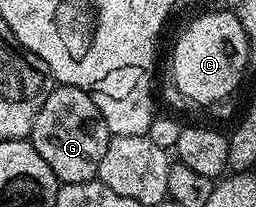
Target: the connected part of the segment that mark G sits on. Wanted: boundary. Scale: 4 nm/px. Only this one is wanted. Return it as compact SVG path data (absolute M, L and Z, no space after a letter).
M57 84L35 116L31 141L35 152L39 152L55 172L58 183L64 184L96 179L99 160L103 160L103 152L107 152L110 137L92 94L74 86Z

